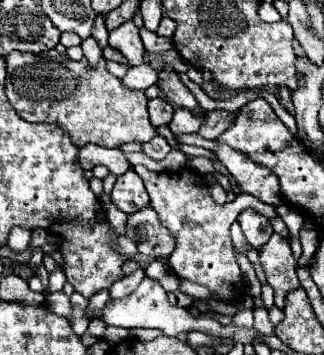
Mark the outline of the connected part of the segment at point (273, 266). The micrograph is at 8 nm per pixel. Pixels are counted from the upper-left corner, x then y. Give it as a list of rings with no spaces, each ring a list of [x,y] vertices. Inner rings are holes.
[[[272,234],[266,246],[258,252],[260,264],[266,272],[266,280],[274,290],[274,302],[278,308],[284,308],[284,298],[288,290],[300,286],[296,276],[296,260],[292,256],[290,244],[280,234]]]

